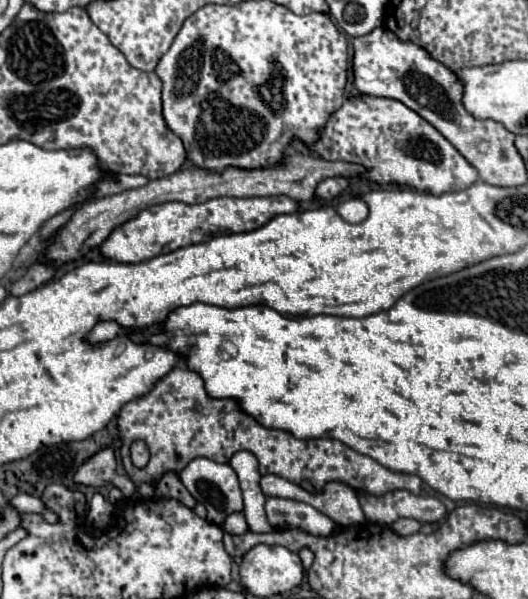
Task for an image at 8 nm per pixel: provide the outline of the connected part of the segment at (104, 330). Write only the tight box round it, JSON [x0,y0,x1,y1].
[87,322,123,344]

